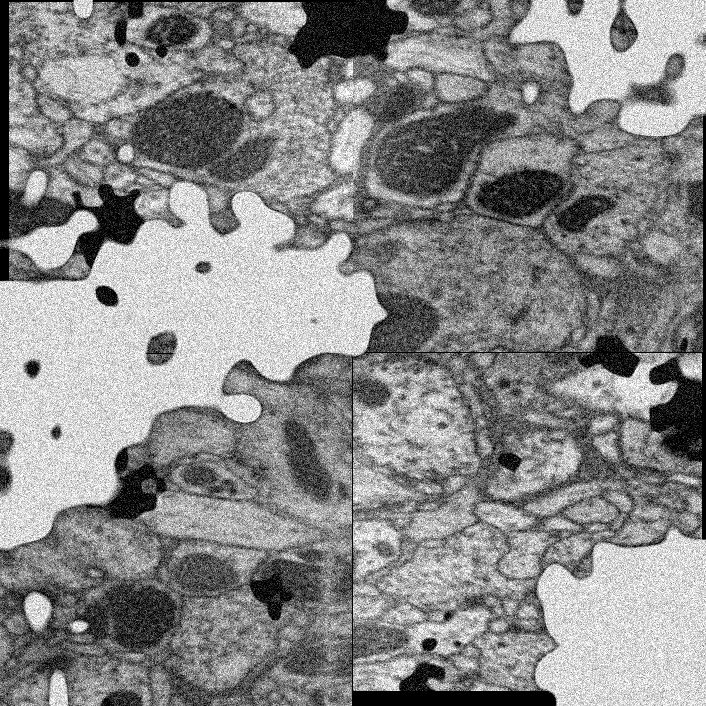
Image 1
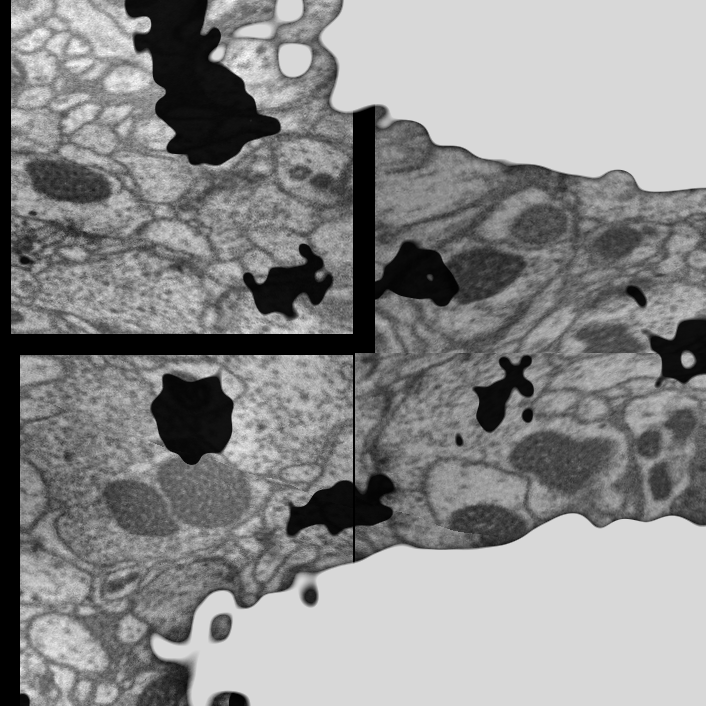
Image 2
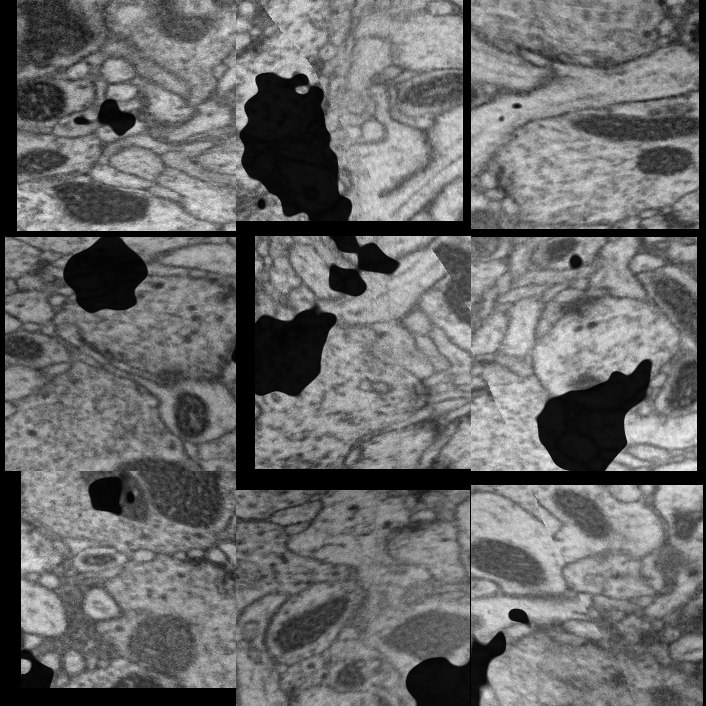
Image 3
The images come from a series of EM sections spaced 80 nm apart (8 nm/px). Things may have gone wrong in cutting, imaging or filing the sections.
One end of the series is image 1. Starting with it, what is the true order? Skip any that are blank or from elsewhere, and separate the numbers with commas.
1, 2, 3

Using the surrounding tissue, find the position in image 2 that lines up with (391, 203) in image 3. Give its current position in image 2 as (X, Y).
(433, 226)

